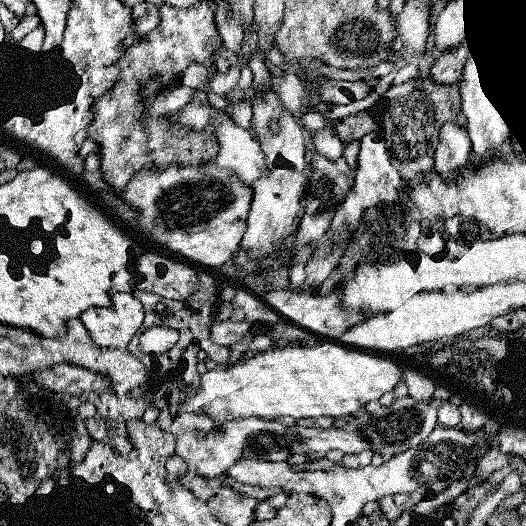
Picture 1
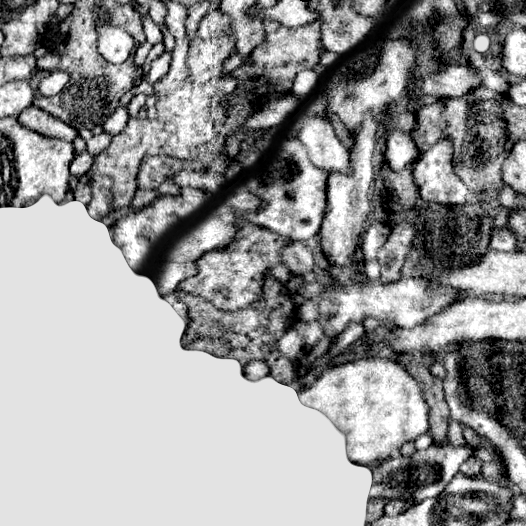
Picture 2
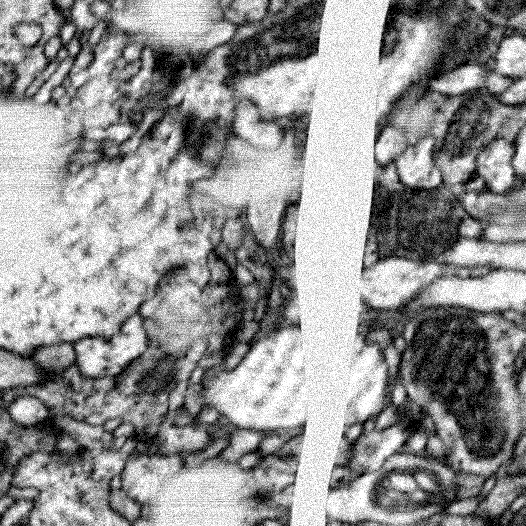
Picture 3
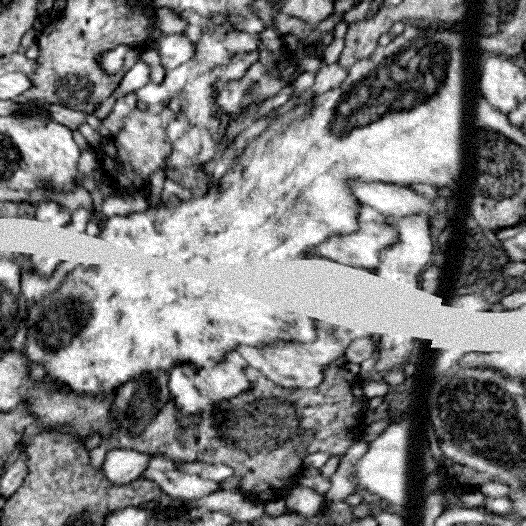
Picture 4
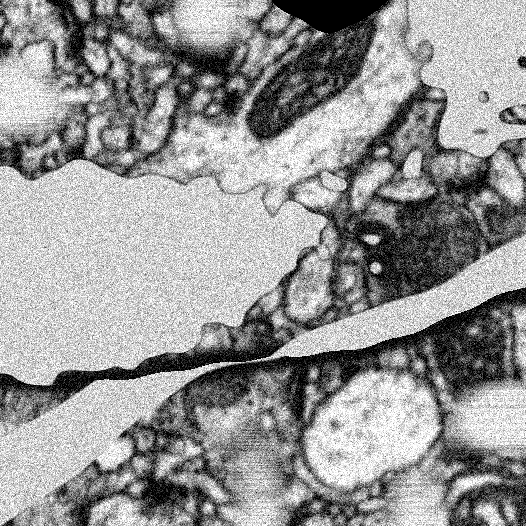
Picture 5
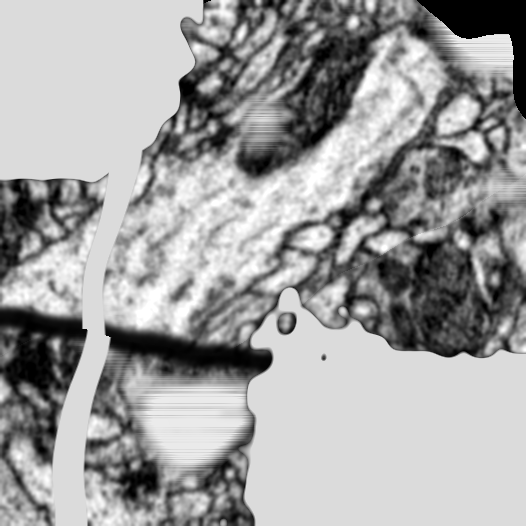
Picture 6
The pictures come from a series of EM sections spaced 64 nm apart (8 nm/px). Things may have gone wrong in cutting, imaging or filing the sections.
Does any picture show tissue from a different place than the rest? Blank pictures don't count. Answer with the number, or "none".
none

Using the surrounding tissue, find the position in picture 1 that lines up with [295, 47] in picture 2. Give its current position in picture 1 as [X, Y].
[186, 31]

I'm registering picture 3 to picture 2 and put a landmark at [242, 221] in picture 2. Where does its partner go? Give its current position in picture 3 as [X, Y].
[181, 189]

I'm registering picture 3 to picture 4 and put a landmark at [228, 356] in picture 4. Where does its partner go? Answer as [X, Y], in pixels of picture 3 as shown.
[134, 319]

